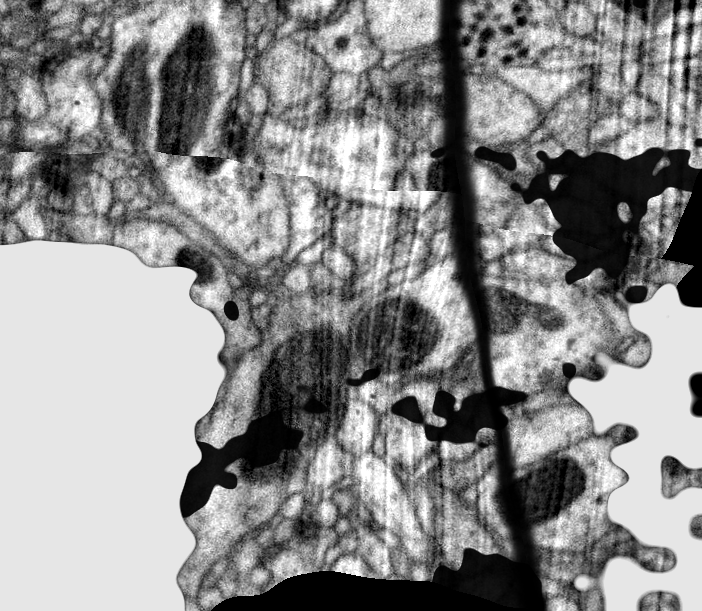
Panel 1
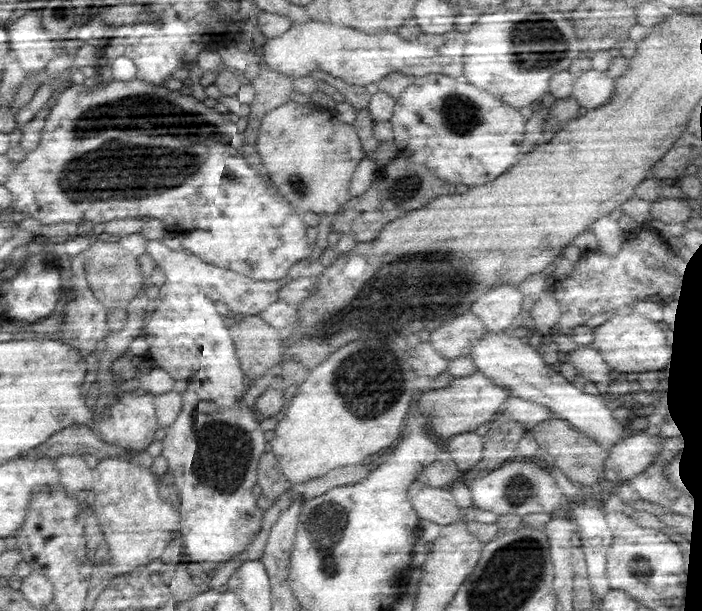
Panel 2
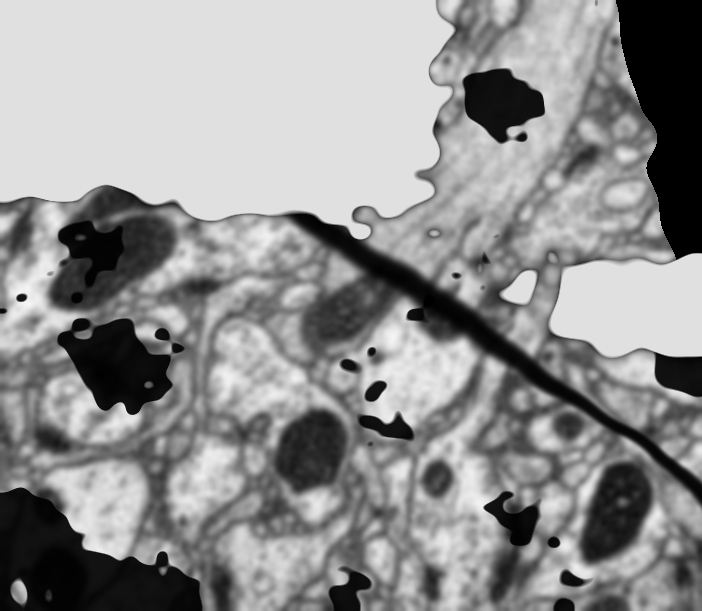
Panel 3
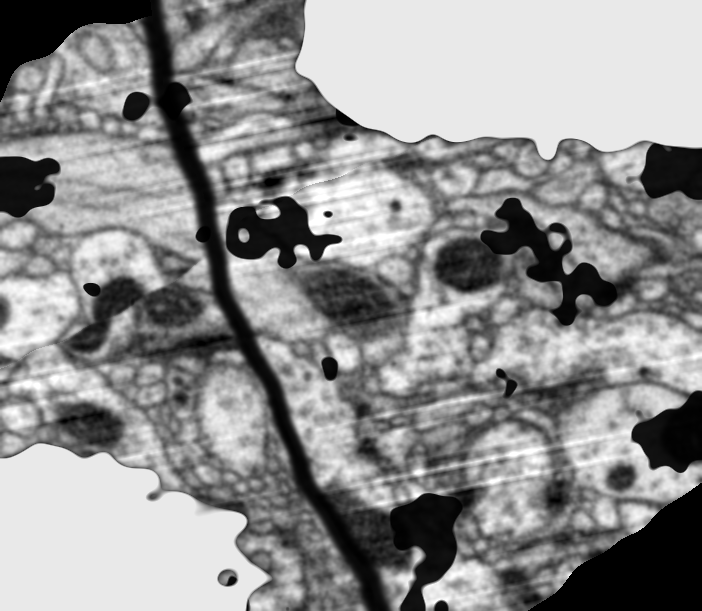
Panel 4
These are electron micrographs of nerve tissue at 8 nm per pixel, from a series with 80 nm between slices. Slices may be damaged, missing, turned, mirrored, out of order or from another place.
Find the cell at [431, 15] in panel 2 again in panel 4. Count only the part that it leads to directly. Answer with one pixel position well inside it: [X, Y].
[20, 417]

